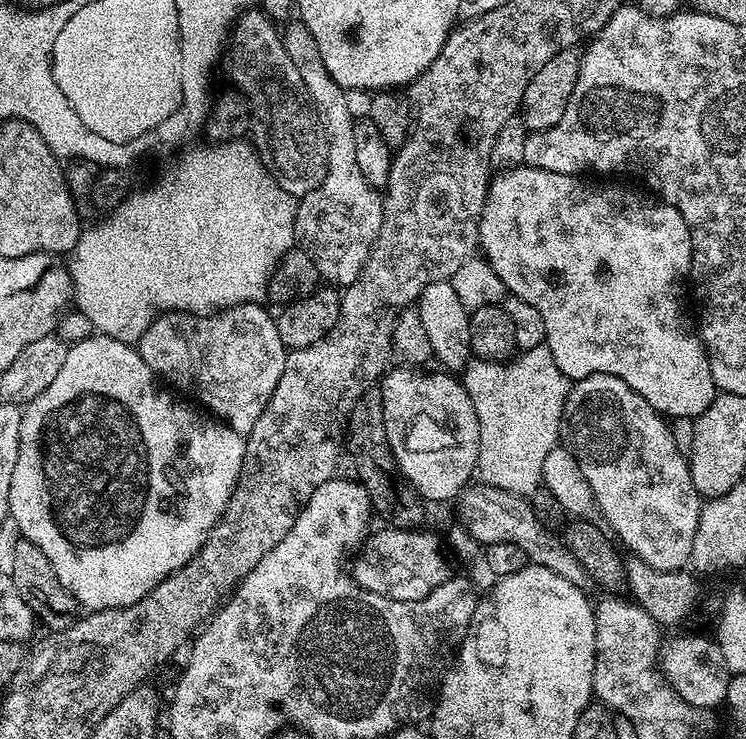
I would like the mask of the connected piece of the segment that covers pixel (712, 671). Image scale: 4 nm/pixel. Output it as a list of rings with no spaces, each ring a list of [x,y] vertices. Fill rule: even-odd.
[[[676,636],[673,640],[665,639],[658,652],[658,667],[666,683],[672,687],[677,696],[690,702],[690,706],[716,710],[716,707],[721,707],[724,704],[730,673],[726,666],[726,658],[722,658],[722,650],[715,639],[708,637],[707,640],[704,636]]]

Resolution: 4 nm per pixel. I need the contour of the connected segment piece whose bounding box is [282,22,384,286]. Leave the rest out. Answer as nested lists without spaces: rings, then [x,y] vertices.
[[[293,24],[283,31],[284,46],[291,64],[306,86],[308,99],[323,130],[324,148],[327,151],[327,174],[314,190],[299,197],[294,222],[295,243],[313,260],[319,275],[329,285],[347,286],[360,277],[378,238],[384,217],[384,201],[381,193],[372,188],[370,182],[366,182],[356,161],[356,118],[350,112],[345,89],[338,86],[326,70],[313,35],[306,31],[303,24]]]

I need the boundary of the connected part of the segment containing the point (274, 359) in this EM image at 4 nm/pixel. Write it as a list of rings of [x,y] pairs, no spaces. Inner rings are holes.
[[[239,302],[221,307],[220,311],[208,315],[162,312],[142,334],[138,351],[146,366],[150,366],[157,377],[165,381],[168,379],[173,389],[181,388],[192,396],[200,395],[201,402],[205,404],[203,407],[215,419],[226,422],[229,428],[241,434],[251,432],[254,422],[258,422],[258,414],[266,410],[266,402],[270,402],[270,394],[274,394],[274,386],[278,386],[278,378],[282,378],[289,354],[289,349],[279,337],[273,313],[268,313],[260,304]]]

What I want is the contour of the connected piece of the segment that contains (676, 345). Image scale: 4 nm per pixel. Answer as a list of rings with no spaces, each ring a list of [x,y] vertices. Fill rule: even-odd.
[[[612,182],[612,192],[604,192],[604,216],[536,216],[536,188],[532,188],[532,196],[528,196],[528,188],[516,188],[516,192],[520,192],[520,200],[516,200],[516,204],[512,204],[512,216],[496,216],[496,212],[500,212],[500,208],[496,208],[496,200],[489,200],[486,197],[484,209],[479,218],[478,248],[489,266],[493,268],[494,273],[498,274],[505,289],[522,302],[530,302],[530,306],[534,306],[534,310],[538,310],[538,314],[542,314],[542,322],[546,322],[544,339],[550,342],[552,351],[554,351],[554,360],[569,381],[575,382],[599,372],[610,374],[614,378],[622,378],[622,382],[626,382],[626,386],[630,386],[630,390],[642,394],[642,398],[646,398],[646,402],[650,402],[652,409],[661,416],[665,418],[673,418],[672,416],[695,418],[706,411],[718,393],[714,378],[710,374],[708,355],[703,342],[692,340],[692,336],[688,336],[688,332],[680,332],[680,336],[668,336],[668,332],[672,332],[672,328],[684,328],[684,324],[680,324],[680,320],[690,318],[689,313],[684,309],[684,300],[680,297],[680,292],[685,291],[686,288],[686,284],[680,282],[680,264],[687,264],[690,268],[692,266],[693,244],[690,242],[690,230],[686,226],[686,218],[682,218],[682,214],[678,214],[678,210],[674,206],[670,206],[665,200],[661,200],[655,195],[645,195],[643,191],[635,192],[632,188],[635,187]]]

